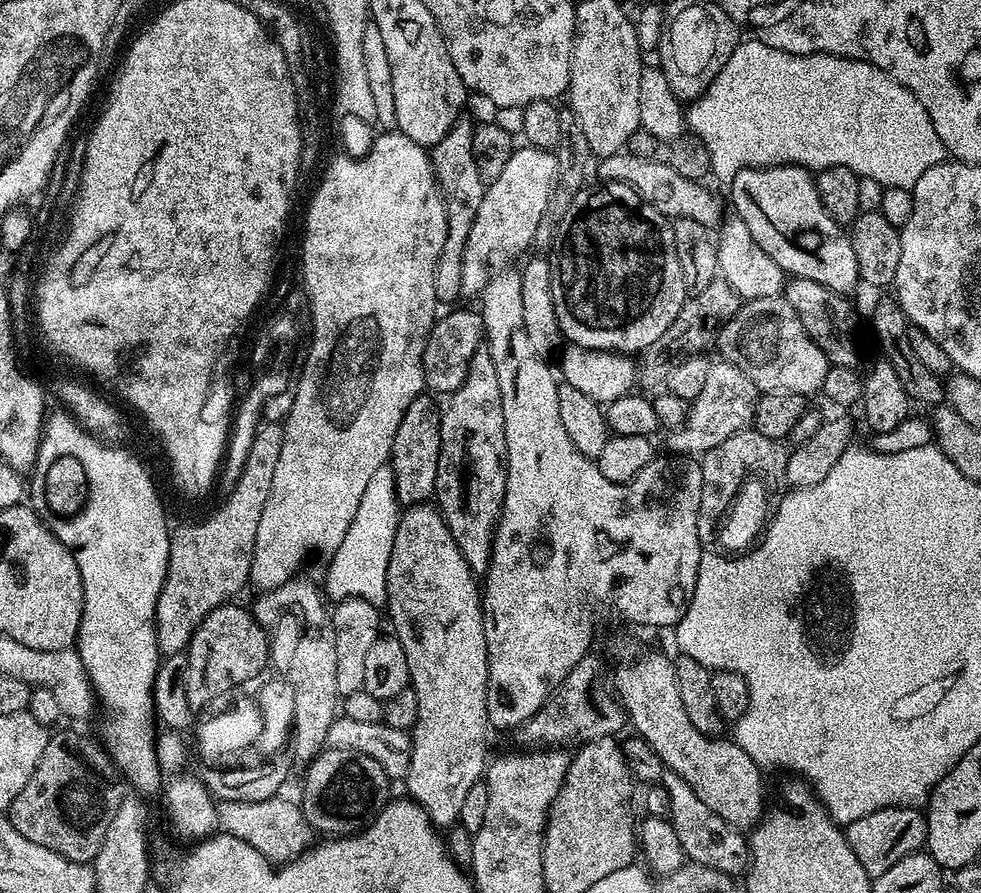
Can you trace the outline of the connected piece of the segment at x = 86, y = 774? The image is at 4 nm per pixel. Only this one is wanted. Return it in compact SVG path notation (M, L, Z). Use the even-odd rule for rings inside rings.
M53 731L46 742L46 750L42 750L42 758L38 758L38 766L34 766L34 774L30 774L30 782L18 790L18 798L14 798L6 815L23 838L56 851L66 859L88 864L98 854L102 838L106 838L106 826L110 826L114 814L118 814L118 806L125 795L126 784L120 770L113 764L107 748L99 739L91 740L80 732Z

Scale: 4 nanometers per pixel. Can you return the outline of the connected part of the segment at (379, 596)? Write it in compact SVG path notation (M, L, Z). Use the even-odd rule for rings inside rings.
M387 464L374 470L373 477L366 484L365 493L358 504L354 521L351 522L338 550L329 557L324 582L326 596L328 594L336 602L350 597L360 597L377 606L387 601L386 570L389 569L399 513L400 503L395 488L395 474L392 467Z

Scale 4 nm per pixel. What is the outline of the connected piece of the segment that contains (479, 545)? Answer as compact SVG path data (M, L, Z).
M481 346L474 358L470 358L470 366L466 370L462 386L458 386L458 390L451 393L447 400L448 409L444 408L440 417L441 453L438 454L434 504L440 509L458 550L462 550L462 558L466 558L473 572L484 574L488 571L488 563L492 557L492 533L500 520L508 473L502 390L498 390L498 370L494 370L494 358L490 358L487 347Z

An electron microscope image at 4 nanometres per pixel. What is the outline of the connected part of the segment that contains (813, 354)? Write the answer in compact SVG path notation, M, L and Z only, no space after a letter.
M780 296L741 303L739 310L719 327L714 348L725 361L748 375L760 394L789 392L811 398L820 392L830 367L818 342L806 334L806 326L802 326L798 314Z

